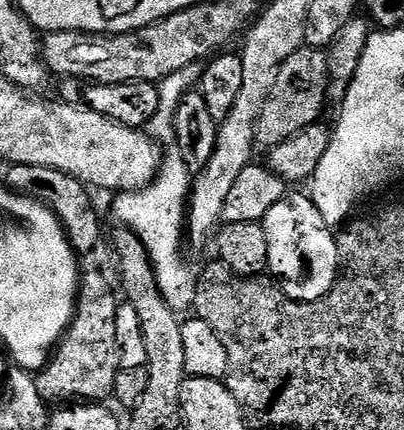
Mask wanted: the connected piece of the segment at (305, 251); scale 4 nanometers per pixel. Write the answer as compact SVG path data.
M286 195L267 211L263 224L269 243L268 272L274 273L285 294L292 301L324 301L337 286L343 253L312 196Z

